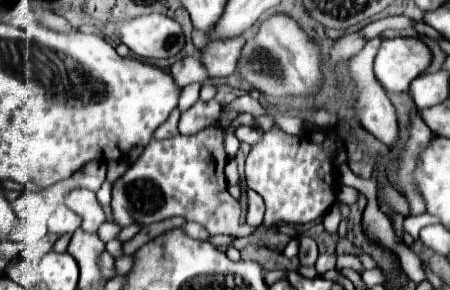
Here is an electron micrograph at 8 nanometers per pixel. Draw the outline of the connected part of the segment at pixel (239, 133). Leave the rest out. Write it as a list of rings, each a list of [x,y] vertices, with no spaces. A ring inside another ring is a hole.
[[[240,125],[240,127],[236,127],[234,135],[236,135],[236,139],[238,139],[238,141],[242,141],[242,143],[248,143],[248,145],[256,145],[256,143],[258,143],[258,139],[262,137],[262,135],[260,135],[256,129],[252,129],[252,127],[246,127],[246,125]]]

